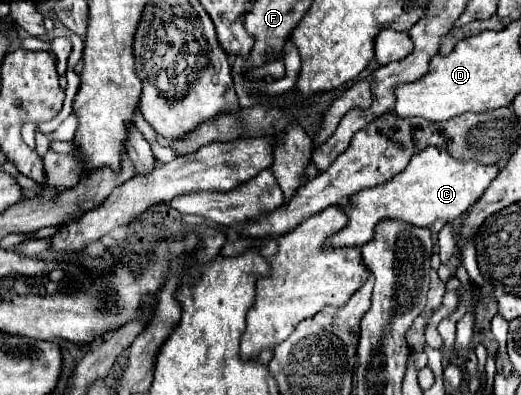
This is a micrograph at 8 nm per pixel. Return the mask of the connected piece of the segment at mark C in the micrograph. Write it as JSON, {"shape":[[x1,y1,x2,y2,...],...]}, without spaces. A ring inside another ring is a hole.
{"shape":[[428,146,418,152,410,164,390,178,386,184,364,188,350,198,350,204,344,208,348,216,348,226,334,234,328,240,328,246,364,246,372,236,374,228,384,218,404,220,414,226,432,226,436,220,456,220,468,212,468,208,484,194,490,182,498,174,498,164,480,164,480,162,460,162,448,154,448,150,438,146]]}

